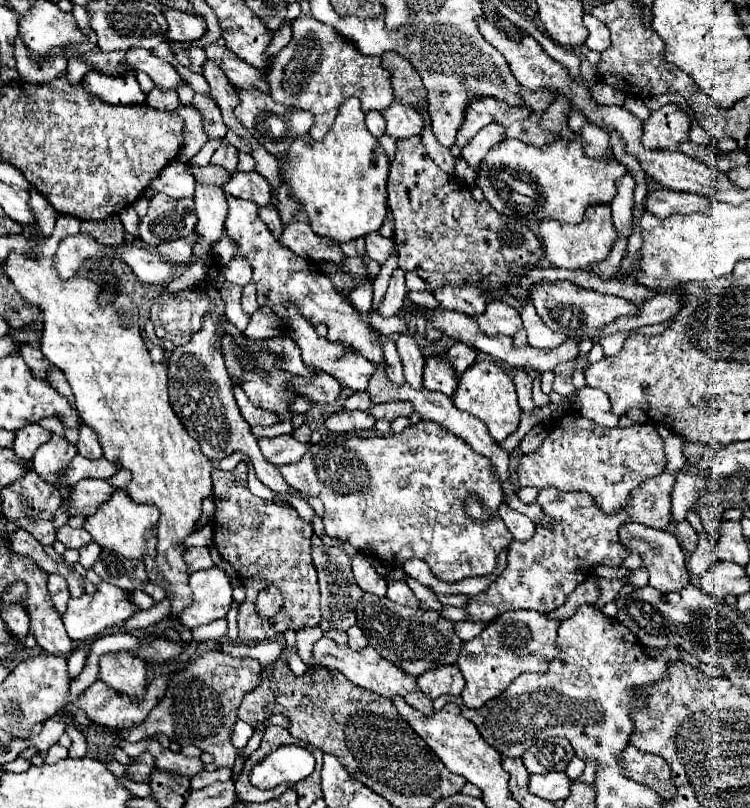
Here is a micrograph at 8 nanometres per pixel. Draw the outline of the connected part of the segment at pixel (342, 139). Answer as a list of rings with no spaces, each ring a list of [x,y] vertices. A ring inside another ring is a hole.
[[[356,97],[340,105],[336,121],[322,143],[310,135],[298,137],[286,151],[286,159],[290,165],[284,167],[282,177],[290,185],[290,193],[306,209],[316,233],[346,243],[380,229],[388,213],[386,179],[390,161],[378,139],[368,131]]]

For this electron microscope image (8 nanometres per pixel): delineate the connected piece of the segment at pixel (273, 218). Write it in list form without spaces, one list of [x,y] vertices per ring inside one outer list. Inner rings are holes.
[[[268,205],[268,207],[260,207],[260,209],[258,209],[258,215],[260,215],[262,221],[268,225],[268,229],[272,231],[272,235],[278,239],[280,231],[282,231],[282,223],[280,223],[278,211],[276,211],[272,205]]]

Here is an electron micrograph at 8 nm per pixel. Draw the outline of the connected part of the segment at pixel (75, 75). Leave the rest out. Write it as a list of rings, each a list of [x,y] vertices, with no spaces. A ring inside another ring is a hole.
[[[72,59],[72,61],[68,61],[66,79],[68,79],[68,83],[70,83],[70,85],[76,85],[76,81],[80,81],[88,71],[90,71],[90,67],[88,67],[88,65],[84,65],[84,61]]]

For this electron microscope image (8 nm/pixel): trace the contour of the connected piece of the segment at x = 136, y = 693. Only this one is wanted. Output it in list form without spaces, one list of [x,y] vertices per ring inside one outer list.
[[[126,651],[100,657],[100,679],[120,695],[140,703],[146,693],[146,663]]]

